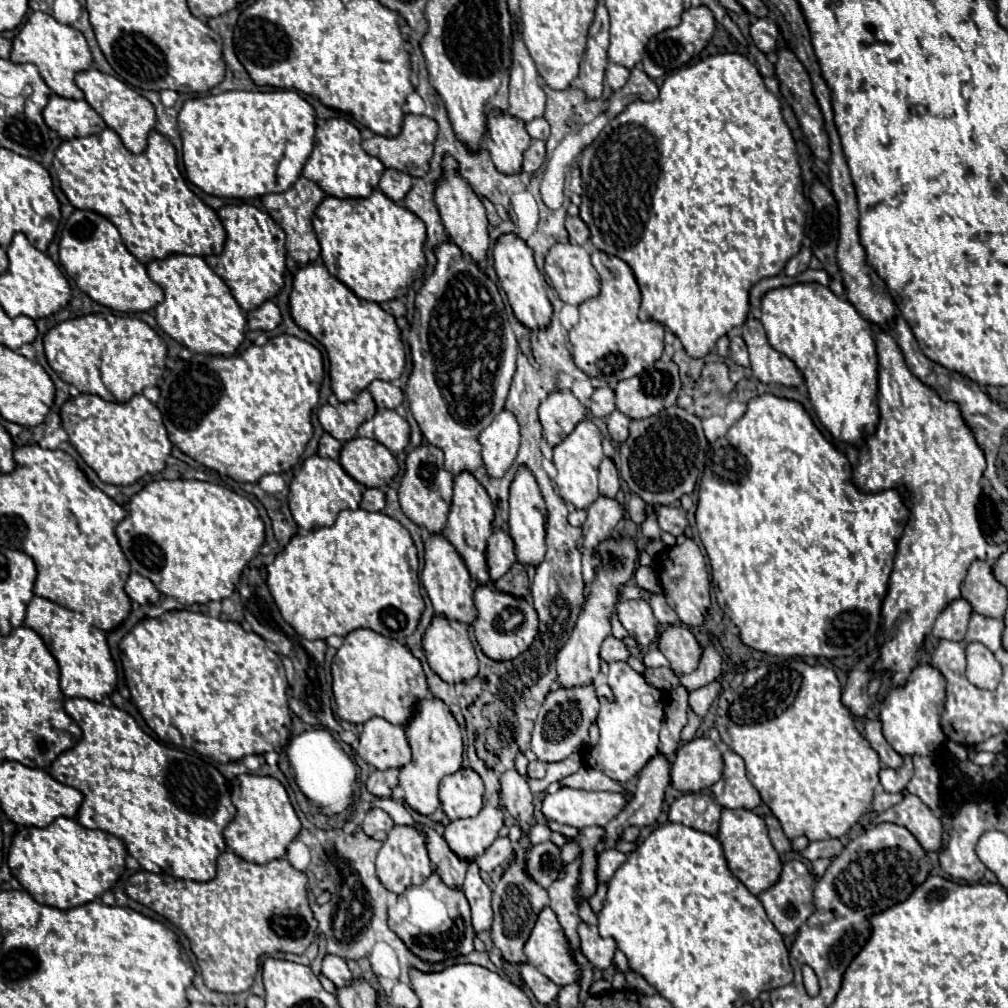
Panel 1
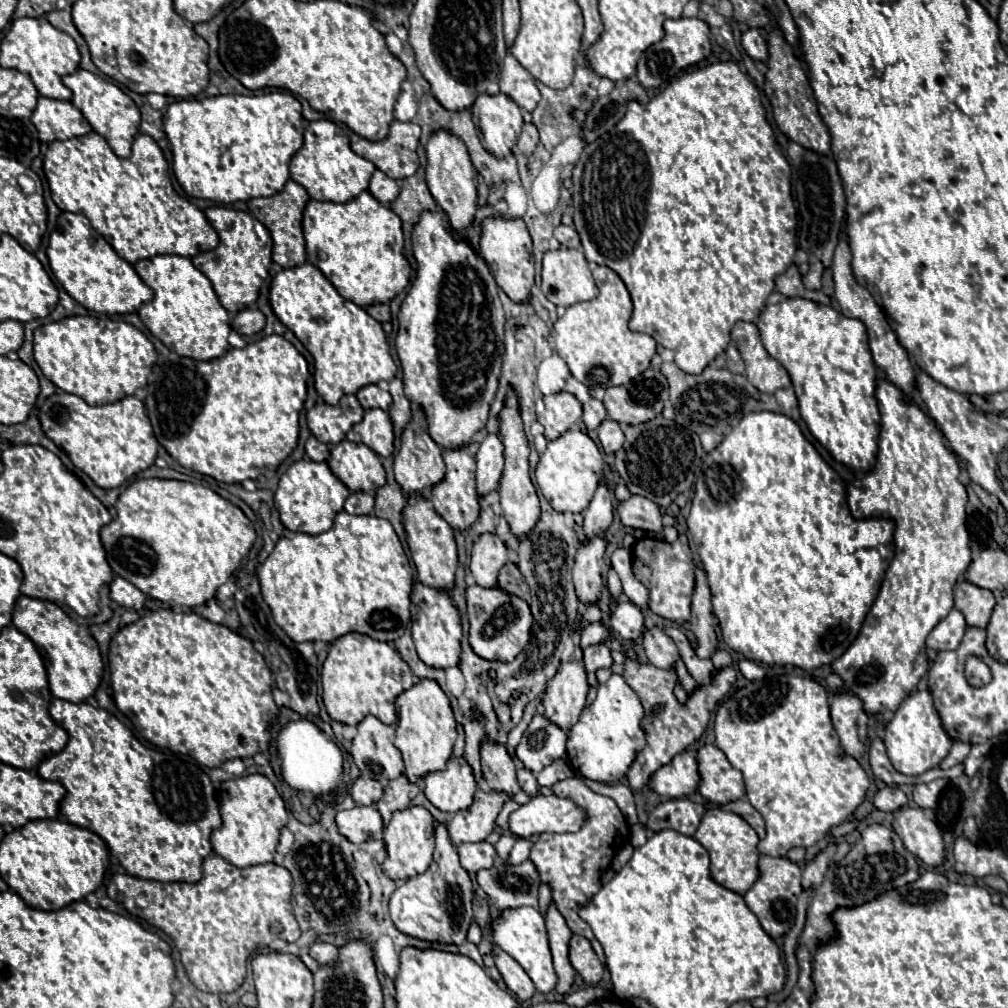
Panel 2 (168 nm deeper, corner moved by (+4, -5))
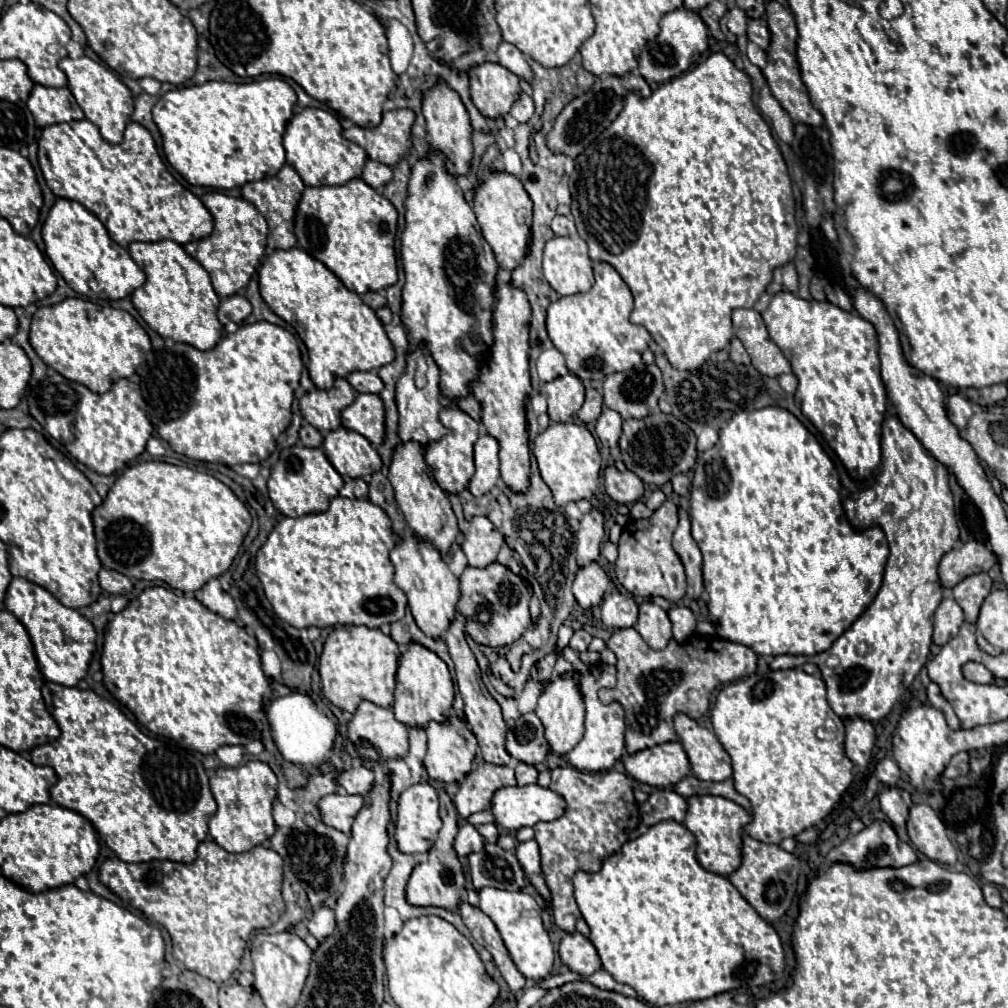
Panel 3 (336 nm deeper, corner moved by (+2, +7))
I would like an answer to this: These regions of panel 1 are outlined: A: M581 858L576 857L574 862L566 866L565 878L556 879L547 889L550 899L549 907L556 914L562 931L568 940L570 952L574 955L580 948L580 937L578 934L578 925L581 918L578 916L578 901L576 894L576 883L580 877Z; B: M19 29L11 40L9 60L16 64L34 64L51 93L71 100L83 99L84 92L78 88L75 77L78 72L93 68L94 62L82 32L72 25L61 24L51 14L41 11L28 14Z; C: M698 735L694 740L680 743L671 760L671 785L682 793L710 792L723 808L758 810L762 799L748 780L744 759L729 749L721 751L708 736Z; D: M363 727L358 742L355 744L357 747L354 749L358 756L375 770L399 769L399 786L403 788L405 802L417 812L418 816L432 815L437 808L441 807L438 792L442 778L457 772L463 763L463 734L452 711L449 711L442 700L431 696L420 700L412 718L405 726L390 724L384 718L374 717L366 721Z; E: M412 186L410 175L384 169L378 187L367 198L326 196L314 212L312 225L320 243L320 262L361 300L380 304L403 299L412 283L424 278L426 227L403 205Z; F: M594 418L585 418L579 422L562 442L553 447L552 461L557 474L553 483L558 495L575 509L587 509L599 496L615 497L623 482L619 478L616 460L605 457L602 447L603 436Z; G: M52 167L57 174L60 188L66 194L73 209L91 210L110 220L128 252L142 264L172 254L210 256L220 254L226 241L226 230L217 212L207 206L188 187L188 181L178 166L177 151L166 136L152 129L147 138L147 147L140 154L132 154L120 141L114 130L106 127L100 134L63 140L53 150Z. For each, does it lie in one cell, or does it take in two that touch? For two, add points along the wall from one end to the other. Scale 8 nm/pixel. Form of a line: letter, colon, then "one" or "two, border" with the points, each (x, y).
A: one
B: one
C: two, border (721, 751), (721, 759), (723, 761), (721, 775), (708, 791)
D: two, border (405, 726), (404, 732), (410, 749), (410, 759), (398, 768)
E: two, border (377, 188), (390, 198), (402, 205)
F: two, border (605, 457), (598, 466), (597, 491), (599, 495)
G: one

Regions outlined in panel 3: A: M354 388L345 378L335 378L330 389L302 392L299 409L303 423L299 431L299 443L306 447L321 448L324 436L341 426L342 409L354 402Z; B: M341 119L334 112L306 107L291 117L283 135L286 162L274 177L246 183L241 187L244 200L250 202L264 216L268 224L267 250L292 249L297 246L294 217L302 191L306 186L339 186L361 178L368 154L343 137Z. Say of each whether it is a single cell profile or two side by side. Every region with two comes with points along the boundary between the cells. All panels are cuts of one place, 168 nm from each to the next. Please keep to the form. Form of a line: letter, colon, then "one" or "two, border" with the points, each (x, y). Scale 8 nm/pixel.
A: two, border (304, 420), (309, 422), (323, 436)
B: two, border (287, 164), (295, 170), (306, 185)

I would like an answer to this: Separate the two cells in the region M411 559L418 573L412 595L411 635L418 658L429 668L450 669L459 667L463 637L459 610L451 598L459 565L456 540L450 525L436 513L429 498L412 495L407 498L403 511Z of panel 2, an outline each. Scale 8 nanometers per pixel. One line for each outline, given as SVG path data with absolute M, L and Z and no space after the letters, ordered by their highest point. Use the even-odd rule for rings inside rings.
M412 495L407 498L403 511L403 523L406 530L411 559L418 573L416 581L448 594L452 593L459 565L456 540L450 525L436 513L429 498Z
M416 581L410 601L410 630L418 658L429 668L447 670L459 667L462 653L460 639L463 637L463 630L459 610L454 605L451 595Z

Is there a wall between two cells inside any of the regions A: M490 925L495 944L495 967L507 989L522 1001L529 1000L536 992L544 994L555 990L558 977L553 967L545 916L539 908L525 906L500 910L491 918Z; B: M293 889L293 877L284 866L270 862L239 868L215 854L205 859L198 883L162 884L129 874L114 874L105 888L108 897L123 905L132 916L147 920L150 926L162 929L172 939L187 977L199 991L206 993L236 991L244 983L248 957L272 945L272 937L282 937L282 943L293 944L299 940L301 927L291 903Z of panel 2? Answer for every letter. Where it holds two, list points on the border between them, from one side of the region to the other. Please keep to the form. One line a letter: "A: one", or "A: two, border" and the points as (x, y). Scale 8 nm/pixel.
A: two, border (495, 946), (497, 945), (507, 952), (520, 965), (533, 982), (537, 991)
B: one

